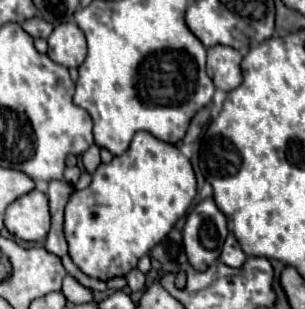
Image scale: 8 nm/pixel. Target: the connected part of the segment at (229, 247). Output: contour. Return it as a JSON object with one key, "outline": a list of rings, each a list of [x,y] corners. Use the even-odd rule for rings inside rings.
{"outline":[[[229,234],[227,240],[225,240],[225,244],[223,244],[223,250],[221,250],[219,260],[221,260],[223,264],[231,266],[231,268],[239,268],[245,258],[247,258],[247,256],[245,256],[245,252],[239,248],[239,242],[235,240],[235,236]]]}

